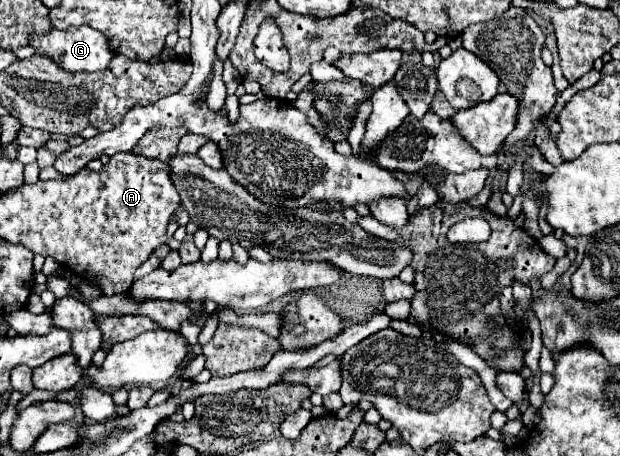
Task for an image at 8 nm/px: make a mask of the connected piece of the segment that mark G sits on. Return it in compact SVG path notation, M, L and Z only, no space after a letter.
M68 27L66 31L60 31L60 29L52 29L50 33L42 35L42 37L36 37L32 35L30 37L30 45L36 49L38 55L48 55L52 57L54 61L60 63L62 69L66 71L102 71L110 65L110 61L118 55L114 53L114 49L110 49L110 41L106 41L104 33L98 33L94 31L92 27Z

